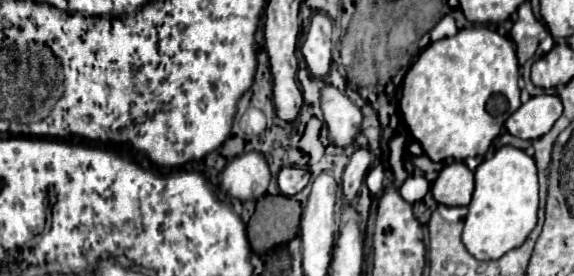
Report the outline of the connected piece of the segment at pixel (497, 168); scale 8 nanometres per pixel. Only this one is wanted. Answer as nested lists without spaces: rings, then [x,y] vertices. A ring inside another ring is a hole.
[[[502,146],[476,170],[476,188],[464,218],[462,242],[478,260],[498,260],[508,250],[518,248],[536,226],[538,174],[534,158],[514,146]]]

